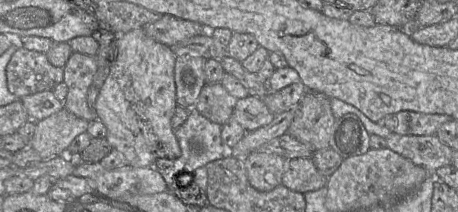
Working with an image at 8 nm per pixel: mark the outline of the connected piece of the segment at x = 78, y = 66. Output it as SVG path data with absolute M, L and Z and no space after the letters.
M74 52L63 67L63 83L68 91L63 108L88 122L97 119L94 109L90 108L87 101L96 71L96 57Z

